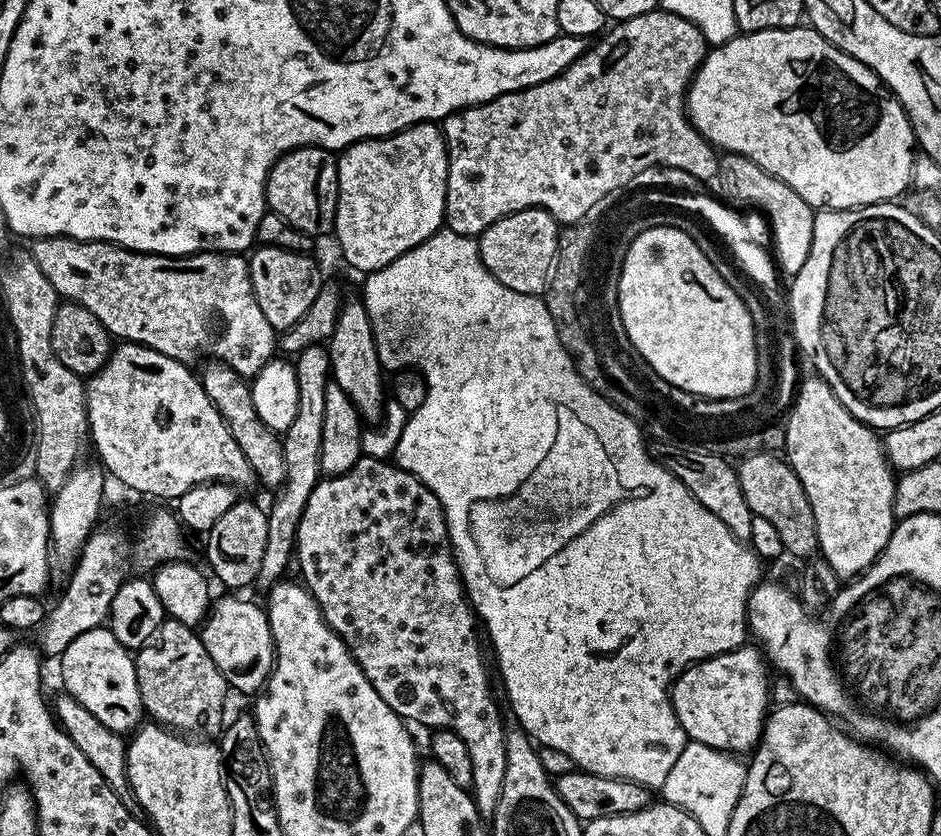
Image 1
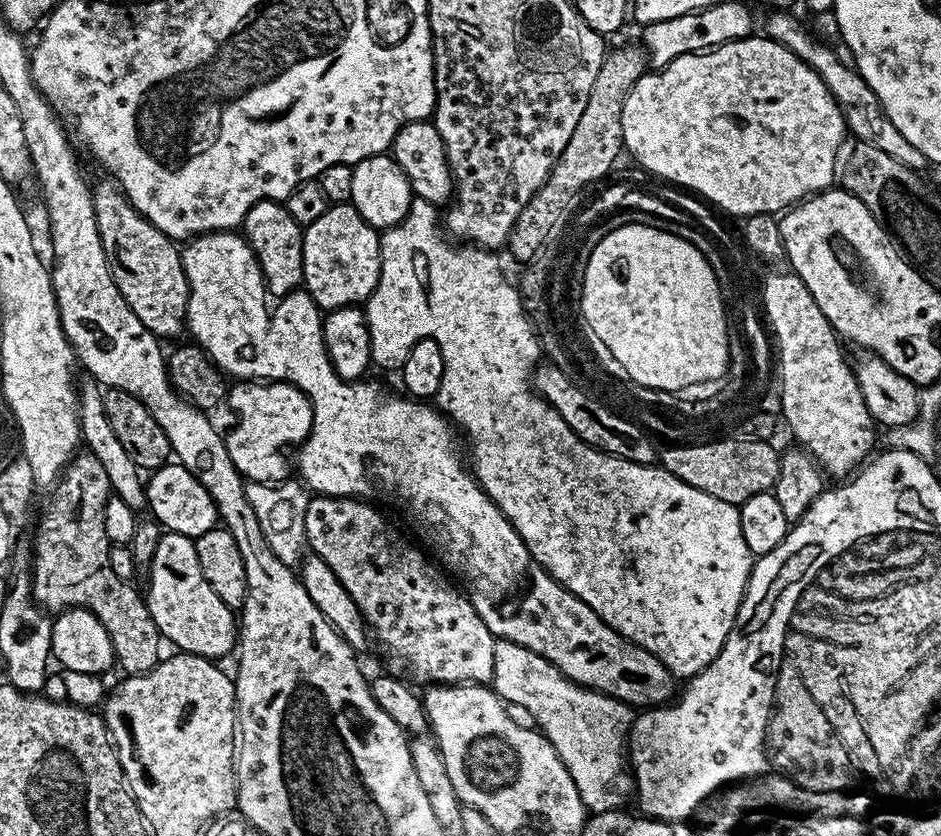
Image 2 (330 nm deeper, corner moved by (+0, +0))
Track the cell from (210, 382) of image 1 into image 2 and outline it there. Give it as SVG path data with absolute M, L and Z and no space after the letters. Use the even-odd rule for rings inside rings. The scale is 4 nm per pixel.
M103 178L92 188L92 201L96 211L96 221L100 237L104 243L104 253L110 266L110 274L130 310L138 314L138 322L146 326L146 330L153 332L158 338L164 336L176 336L181 331L185 331L187 318L188 302L188 280L187 274L184 273L183 262L181 260L181 249L168 237L158 230L147 218L136 209L135 206L128 203L124 196L124 191L120 185L111 178Z

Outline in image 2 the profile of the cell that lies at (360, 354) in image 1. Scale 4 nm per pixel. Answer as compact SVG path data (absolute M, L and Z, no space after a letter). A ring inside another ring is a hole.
M349 202L329 206L326 214L322 214L322 218L310 222L310 226L303 229L303 234L304 283L302 288L310 294L316 307L321 310L331 310L363 305L378 286L381 233L370 227L362 218L362 214L358 214L356 207Z

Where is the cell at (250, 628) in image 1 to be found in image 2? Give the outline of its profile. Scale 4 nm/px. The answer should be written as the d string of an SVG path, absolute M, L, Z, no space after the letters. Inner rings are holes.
M165 531L158 542L158 550L154 550L152 565L147 568L146 576L148 576L146 603L154 618L154 626L158 626L161 637L167 643L169 640L170 643L177 644L175 647L179 651L189 652L195 656L205 656L207 660L213 662L219 661L221 659L219 656L224 656L231 648L233 651L237 647L237 617L234 615L233 609L228 608L226 602L222 602L222 598L218 598L218 594L214 594L210 582L206 582L206 578L200 569L196 542L193 537Z

